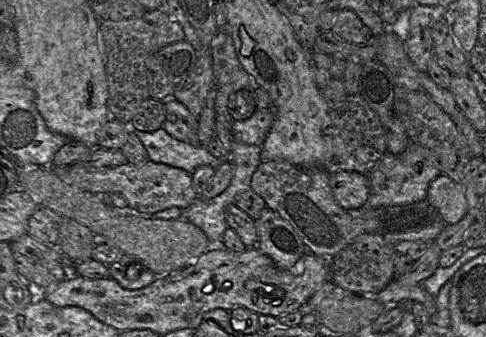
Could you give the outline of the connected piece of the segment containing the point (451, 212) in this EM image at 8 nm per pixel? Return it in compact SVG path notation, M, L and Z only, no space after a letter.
M440 174L430 183L426 200L436 209L446 225L457 223L468 212L463 187L445 174Z

